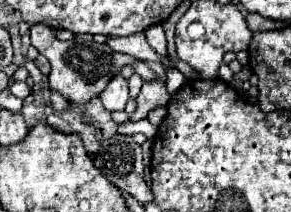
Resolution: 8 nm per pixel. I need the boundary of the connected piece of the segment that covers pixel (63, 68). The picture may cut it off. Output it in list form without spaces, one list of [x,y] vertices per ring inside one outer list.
[[[34,25],[30,29],[30,39],[32,39],[32,45],[50,61],[52,65],[52,71],[48,75],[48,85],[52,91],[58,91],[62,93],[70,105],[86,105],[86,101],[98,97],[106,85],[112,81],[112,77],[116,77],[120,73],[120,69],[124,65],[130,65],[134,67],[134,71],[144,79],[154,79],[156,75],[146,67],[146,63],[142,61],[136,61],[134,57],[130,55],[124,55],[124,53],[116,53],[112,51],[112,61],[108,61],[110,57],[110,49],[108,45],[94,45],[94,51],[88,53],[86,45],[78,45],[76,41],[60,41],[56,39],[54,35],[54,29],[46,27],[46,25]]]

